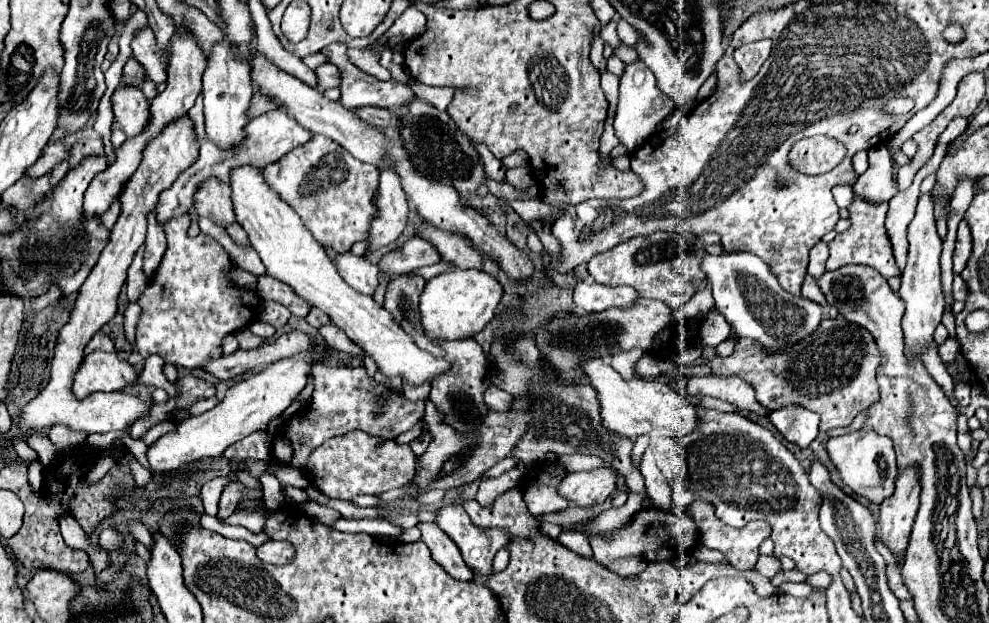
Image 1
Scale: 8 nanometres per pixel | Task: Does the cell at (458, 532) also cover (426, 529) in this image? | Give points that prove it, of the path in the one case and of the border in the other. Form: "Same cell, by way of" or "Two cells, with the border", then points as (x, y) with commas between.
Two cells, with the border (435, 523), (459, 547), (465, 564), (467, 564), (475, 576)

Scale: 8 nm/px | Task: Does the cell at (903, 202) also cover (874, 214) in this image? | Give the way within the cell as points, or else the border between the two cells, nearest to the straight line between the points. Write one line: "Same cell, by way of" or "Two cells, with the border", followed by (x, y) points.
Two cells, with the border (888, 203), (888, 212), (886, 215), (885, 226), (889, 238), (891, 239), (893, 254), (897, 266), (902, 271)

